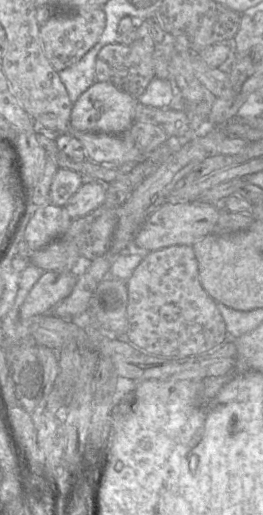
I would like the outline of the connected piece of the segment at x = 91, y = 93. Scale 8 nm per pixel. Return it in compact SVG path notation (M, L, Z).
M95 82L74 102L70 127L77 131L119 134L130 129L135 121L138 99L108 82Z

